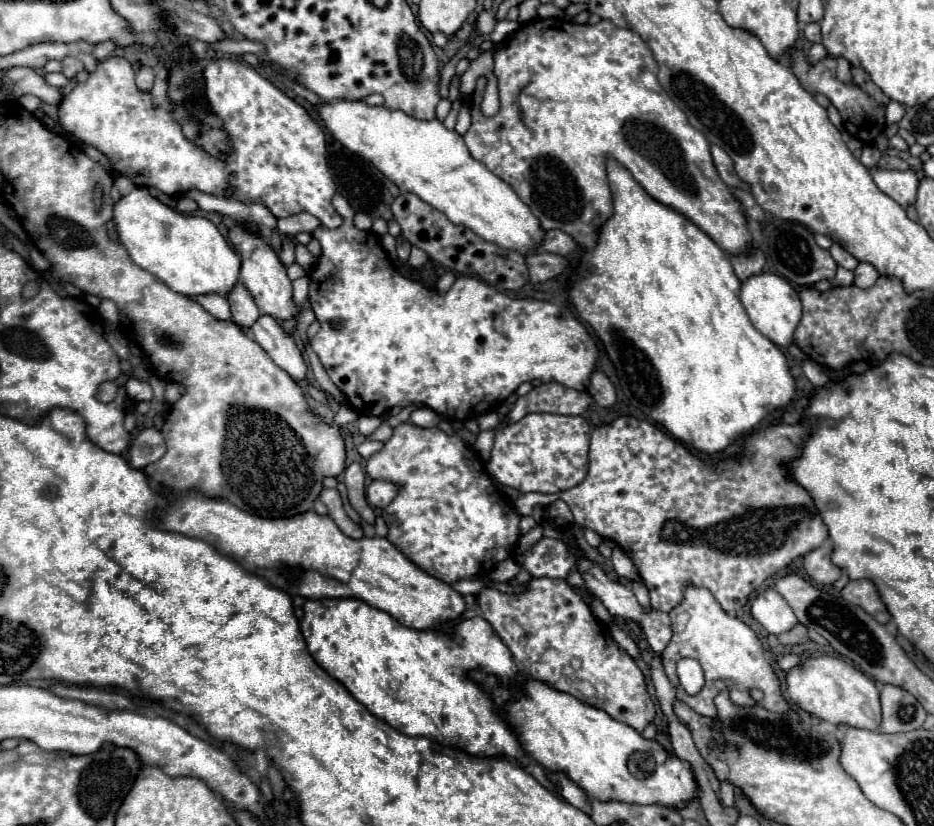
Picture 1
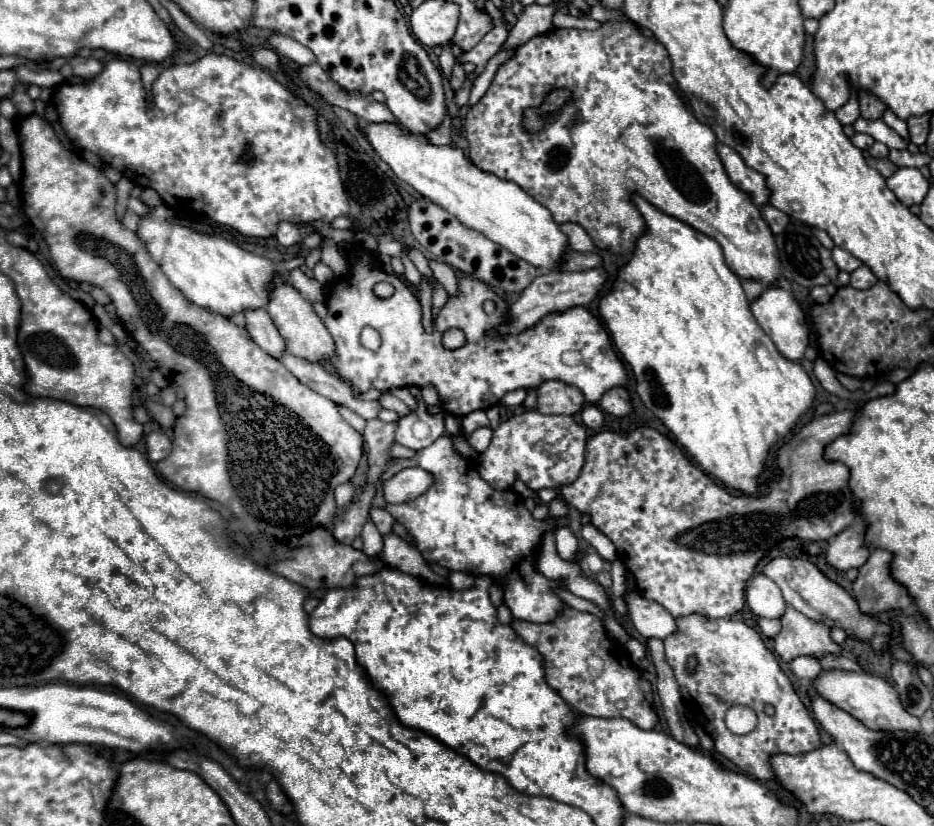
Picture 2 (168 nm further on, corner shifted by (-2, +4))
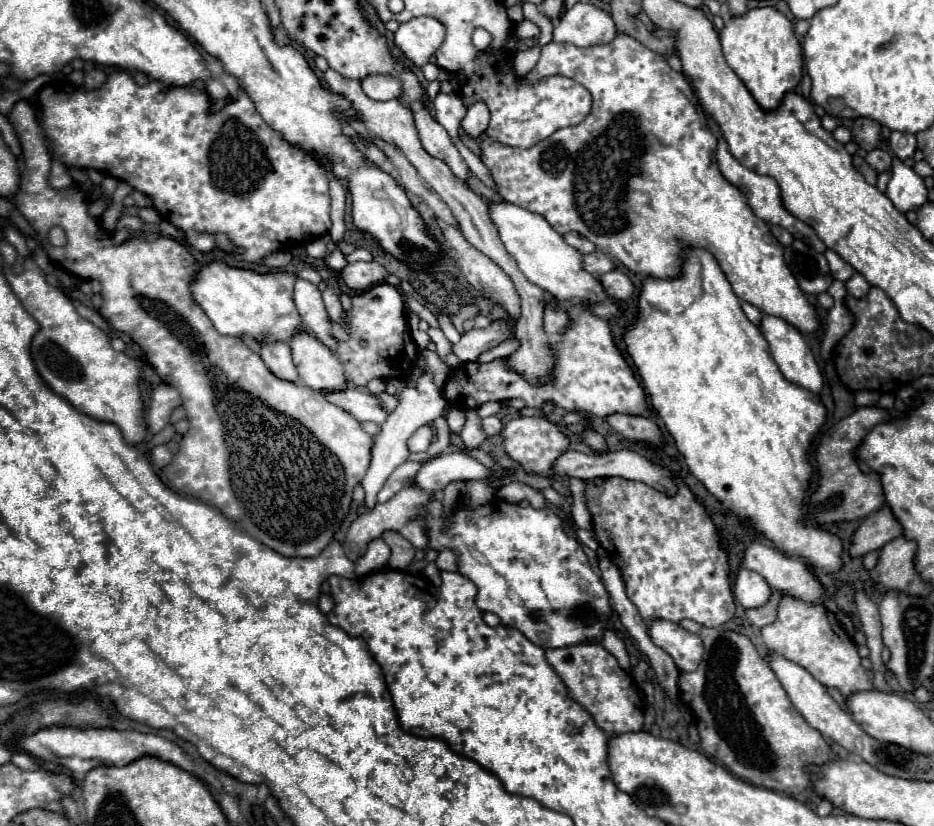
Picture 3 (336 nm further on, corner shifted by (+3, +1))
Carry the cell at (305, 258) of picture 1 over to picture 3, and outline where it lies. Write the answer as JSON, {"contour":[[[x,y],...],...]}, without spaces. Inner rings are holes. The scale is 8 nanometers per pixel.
{"contour":[[[210,262],[200,266],[196,280],[192,282],[194,300],[212,320],[214,328],[224,336],[250,336],[258,344],[268,342],[290,342],[296,334],[306,332],[296,314],[292,298],[296,278],[286,272],[258,274],[254,270],[232,268],[224,262]]]}

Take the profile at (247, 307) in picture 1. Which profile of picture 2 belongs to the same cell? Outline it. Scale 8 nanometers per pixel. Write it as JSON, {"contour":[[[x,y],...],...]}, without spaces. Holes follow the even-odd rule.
{"contour":[[[263,307],[261,311],[245,311],[245,321],[247,333],[263,351],[267,351],[273,357],[281,357],[285,353],[285,341]]]}

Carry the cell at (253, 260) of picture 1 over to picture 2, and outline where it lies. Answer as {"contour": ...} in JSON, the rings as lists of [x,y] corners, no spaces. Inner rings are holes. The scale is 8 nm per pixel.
{"contour":[[[277,279],[277,287],[273,287],[273,295],[269,295],[269,303],[265,309],[271,315],[277,331],[285,339],[287,353],[313,361],[313,363],[329,359],[333,355],[335,343],[333,343],[329,331],[325,329],[323,321],[315,315],[311,303],[307,299],[301,299],[301,295],[297,295],[297,291],[293,291],[293,285],[289,285],[287,279]]]}

